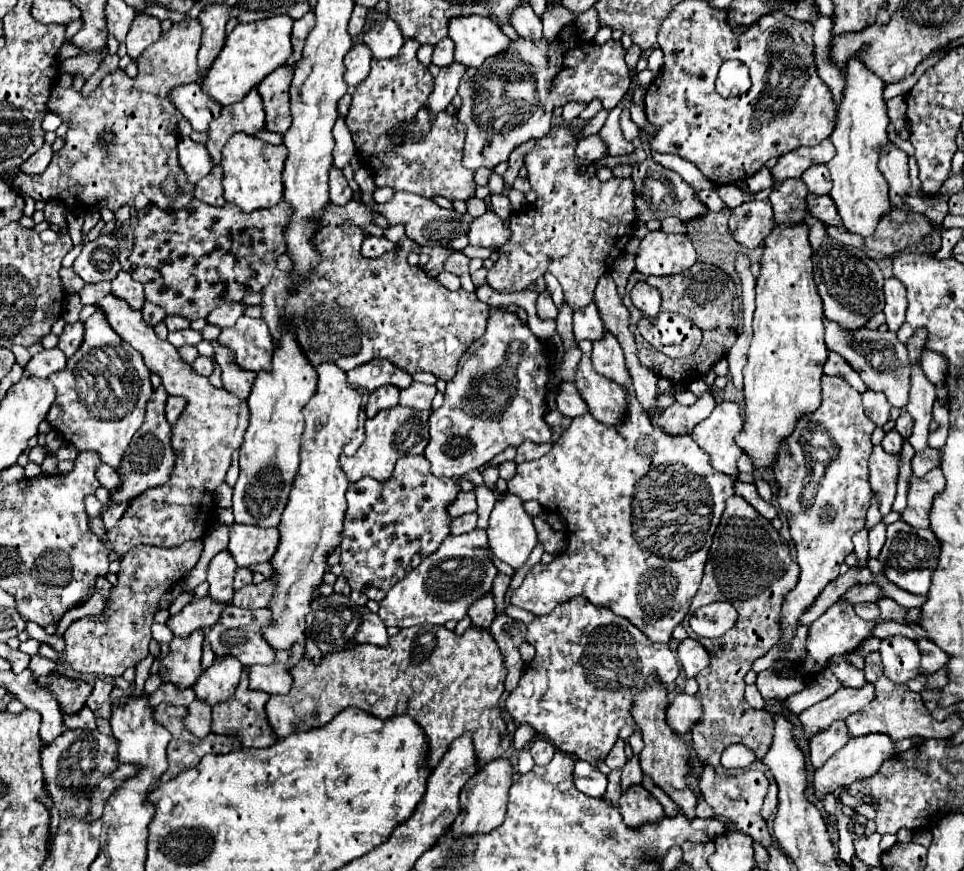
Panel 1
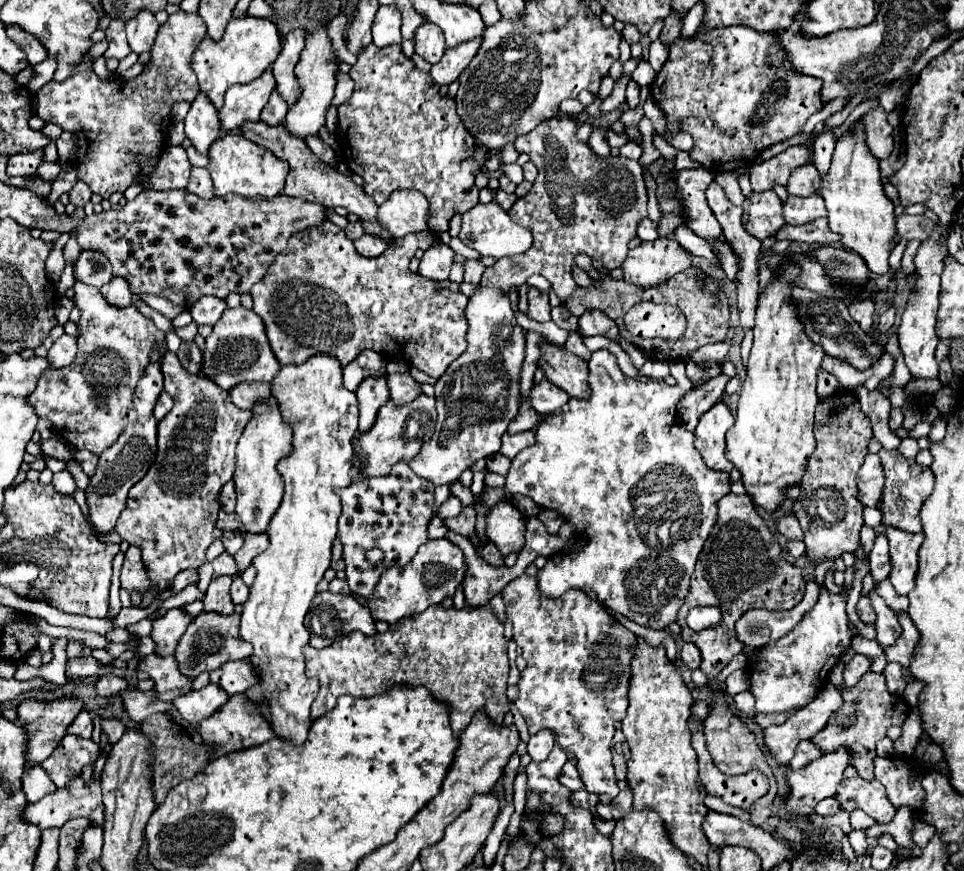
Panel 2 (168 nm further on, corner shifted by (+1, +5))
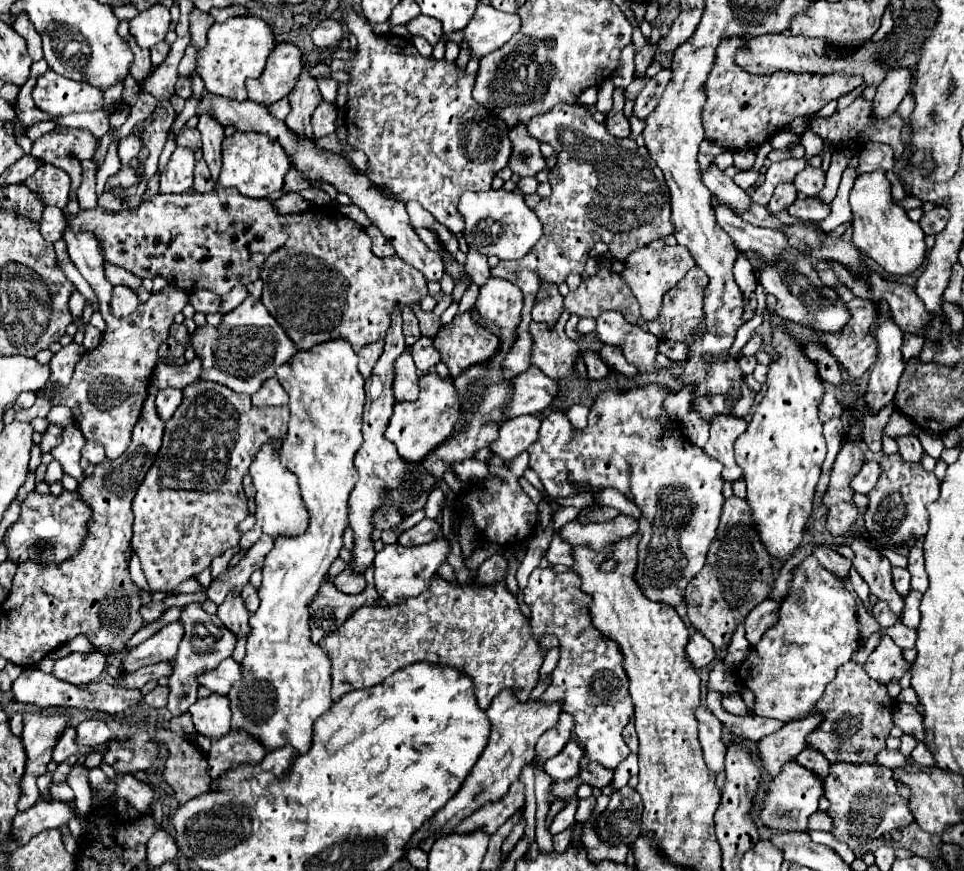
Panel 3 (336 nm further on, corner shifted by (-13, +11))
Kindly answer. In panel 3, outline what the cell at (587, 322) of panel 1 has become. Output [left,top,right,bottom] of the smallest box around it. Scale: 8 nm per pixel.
[595,311,659,369]

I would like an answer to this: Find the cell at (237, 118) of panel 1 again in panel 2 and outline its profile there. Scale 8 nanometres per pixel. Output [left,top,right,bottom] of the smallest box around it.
[219,69,275,137]

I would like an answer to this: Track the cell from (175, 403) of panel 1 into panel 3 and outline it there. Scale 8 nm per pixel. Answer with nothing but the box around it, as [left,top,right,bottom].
[155,389,181,421]

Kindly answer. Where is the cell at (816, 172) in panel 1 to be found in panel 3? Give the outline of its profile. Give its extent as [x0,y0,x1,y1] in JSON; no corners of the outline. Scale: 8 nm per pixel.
[793,165,825,197]

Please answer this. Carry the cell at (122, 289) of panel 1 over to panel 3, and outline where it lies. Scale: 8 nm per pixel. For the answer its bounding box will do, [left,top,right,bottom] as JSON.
[109,285,139,317]

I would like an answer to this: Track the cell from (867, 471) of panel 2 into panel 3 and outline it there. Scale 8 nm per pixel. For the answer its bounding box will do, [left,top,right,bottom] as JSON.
[851,461,881,495]

